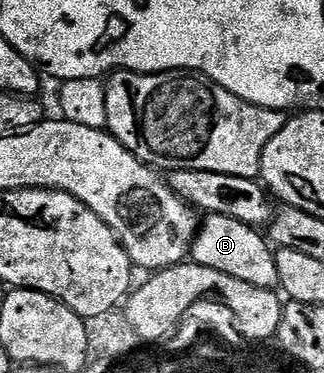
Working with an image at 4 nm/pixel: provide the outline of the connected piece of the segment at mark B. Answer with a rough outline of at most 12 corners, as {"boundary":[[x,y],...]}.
{"boundary":[[204,215],[191,258],[273,290],[277,261],[260,229]]}

